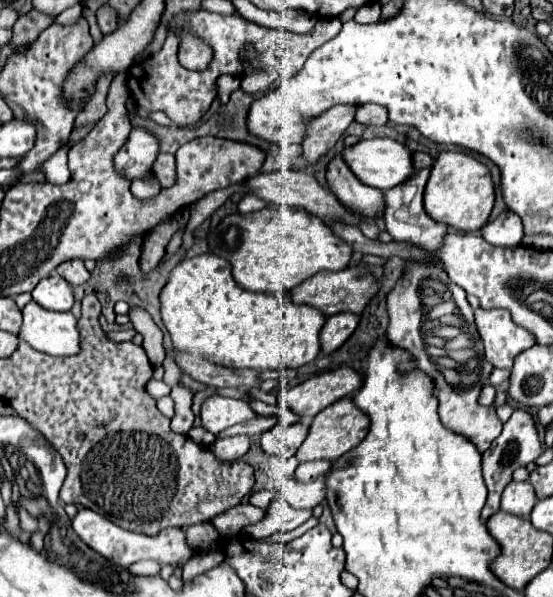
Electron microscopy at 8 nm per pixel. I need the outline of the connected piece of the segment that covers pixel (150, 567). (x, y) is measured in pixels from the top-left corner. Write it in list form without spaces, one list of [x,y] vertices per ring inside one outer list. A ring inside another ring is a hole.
[[[140,561],[128,567],[128,573],[132,575],[146,575],[146,577],[154,577],[160,573],[160,565],[152,563],[152,561]]]

